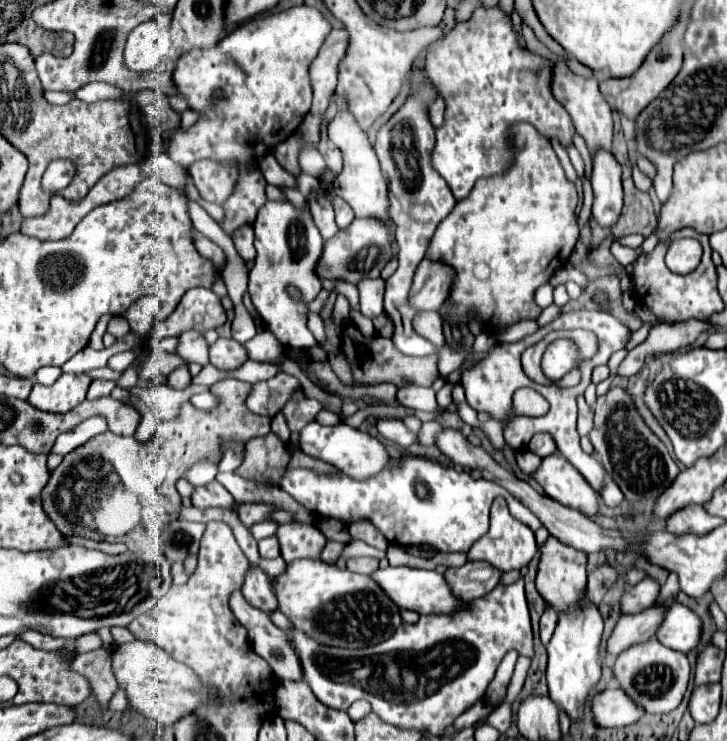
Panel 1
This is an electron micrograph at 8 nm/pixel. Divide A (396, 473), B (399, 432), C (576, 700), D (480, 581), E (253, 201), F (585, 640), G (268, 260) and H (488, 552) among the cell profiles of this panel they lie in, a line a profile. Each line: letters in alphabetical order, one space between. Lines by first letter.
A
B
C F
D
E
G
H

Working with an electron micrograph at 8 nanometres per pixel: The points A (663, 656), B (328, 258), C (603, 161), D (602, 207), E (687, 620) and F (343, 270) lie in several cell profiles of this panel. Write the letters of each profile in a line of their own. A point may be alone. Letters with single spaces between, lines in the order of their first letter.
A
B F
C D
E

